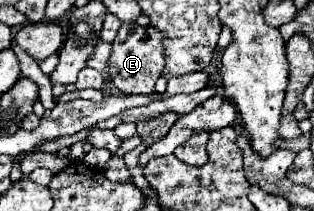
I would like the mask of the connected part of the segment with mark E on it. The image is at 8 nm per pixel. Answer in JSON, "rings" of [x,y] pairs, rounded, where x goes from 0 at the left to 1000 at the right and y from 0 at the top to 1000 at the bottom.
{"rings":[[[392,114],[373,180],[360,190],[360,237],[347,265],[347,360],[385,445],[487,445],[494,389],[513,360],[525,303],[519,284],[513,161],[500,161],[500,142],[487,142],[481,123],[449,133],[430,114]]]}

